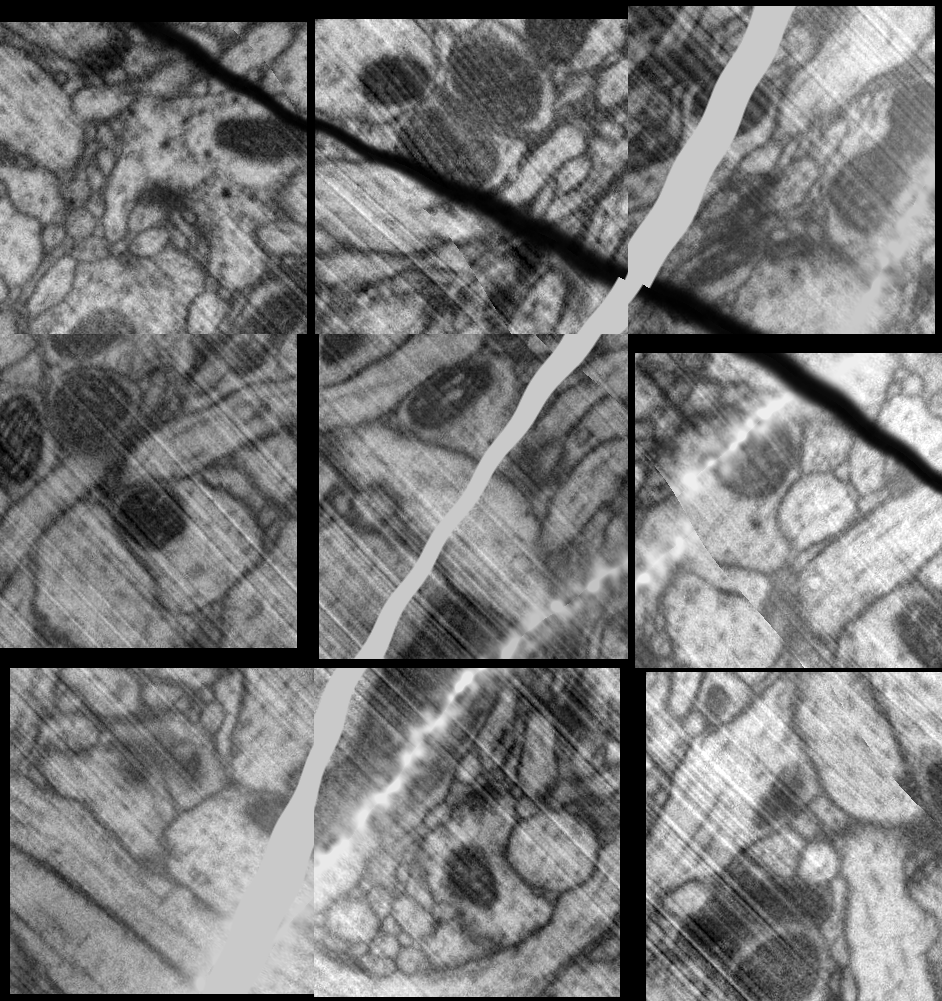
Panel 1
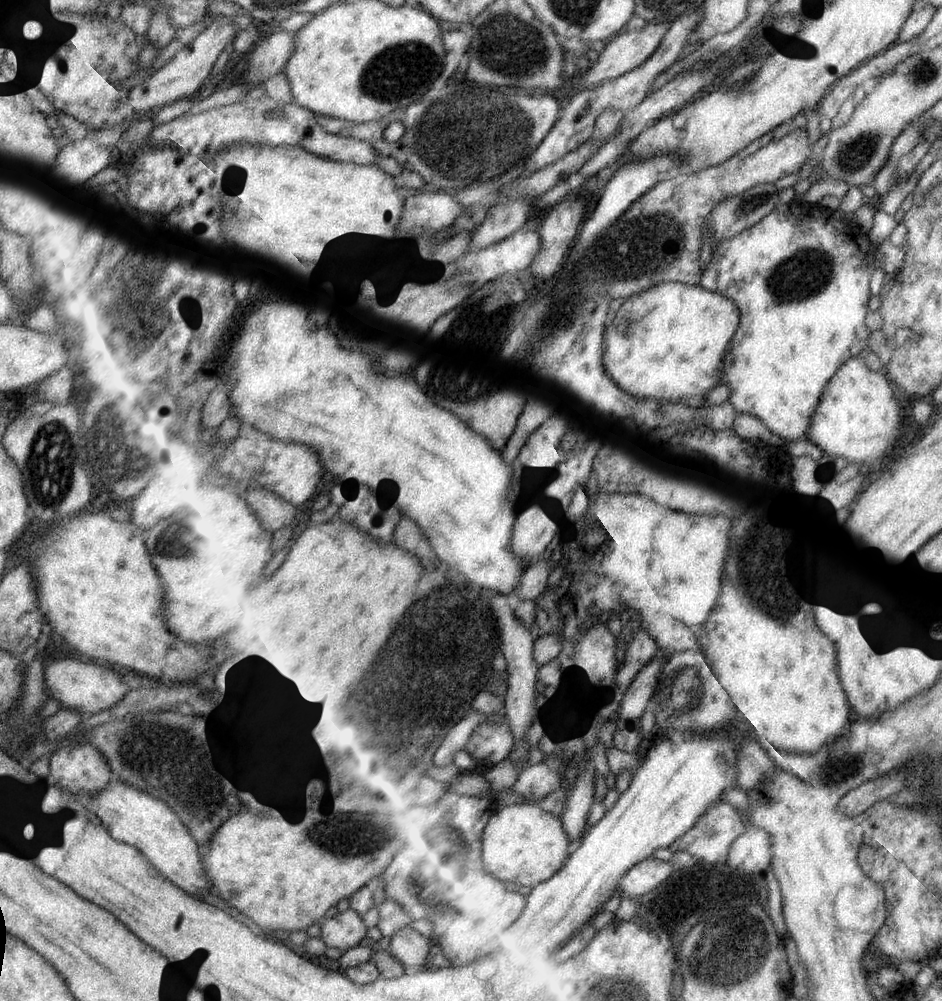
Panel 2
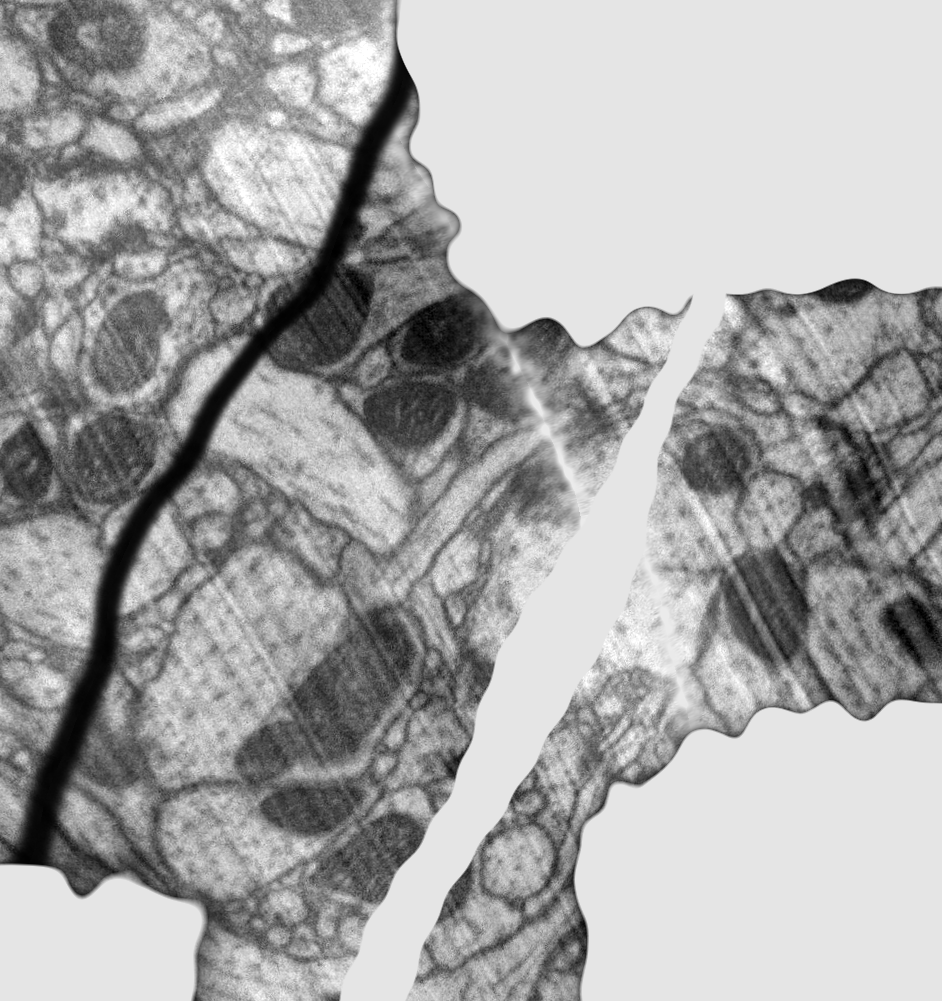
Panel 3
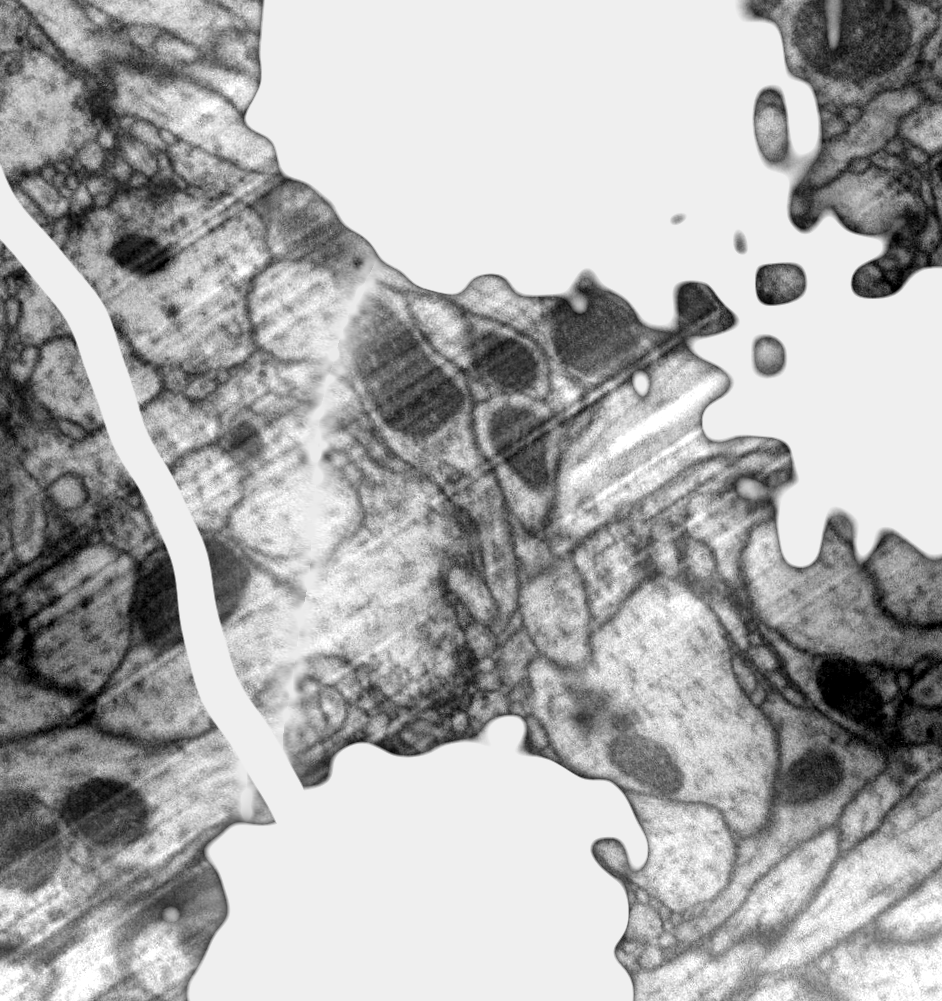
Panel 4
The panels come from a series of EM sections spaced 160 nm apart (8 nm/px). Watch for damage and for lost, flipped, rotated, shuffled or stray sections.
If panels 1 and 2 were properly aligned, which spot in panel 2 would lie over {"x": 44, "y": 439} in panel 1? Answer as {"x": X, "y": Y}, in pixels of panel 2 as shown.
{"x": 87, "y": 460}

